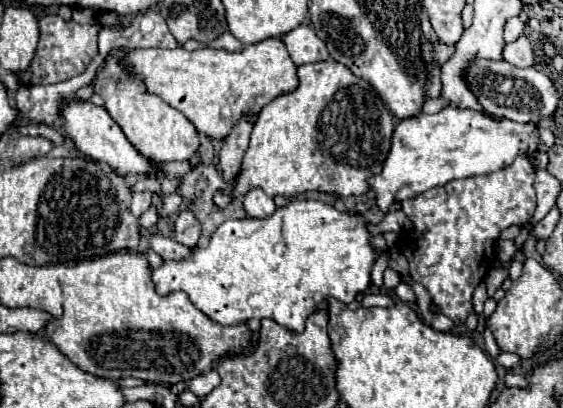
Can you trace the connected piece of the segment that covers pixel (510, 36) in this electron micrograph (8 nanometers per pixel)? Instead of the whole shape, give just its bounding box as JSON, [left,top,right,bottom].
[505,16,527,42]

